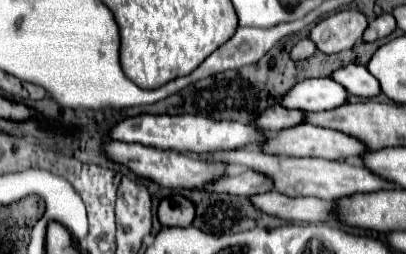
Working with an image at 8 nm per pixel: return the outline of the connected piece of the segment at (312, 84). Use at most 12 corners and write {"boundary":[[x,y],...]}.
{"boundary":[[308,78],[282,98],[284,108],[332,110],[348,92],[332,78]]}

